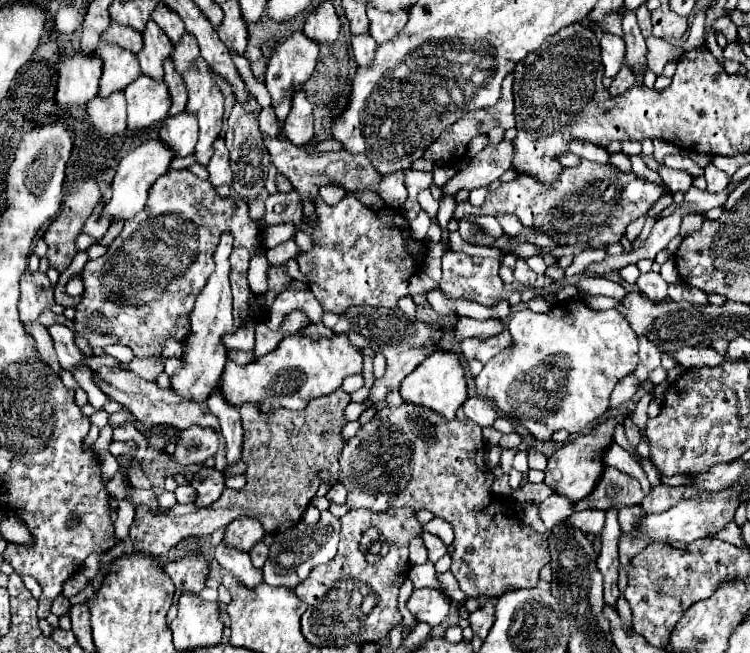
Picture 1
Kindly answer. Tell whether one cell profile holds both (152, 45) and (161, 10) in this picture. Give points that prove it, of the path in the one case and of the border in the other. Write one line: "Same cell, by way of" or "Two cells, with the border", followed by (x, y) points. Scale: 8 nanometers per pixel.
Two cells, with the border (151, 19), (165, 32), (174, 45)

